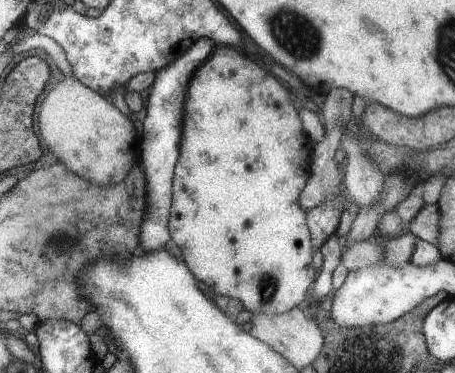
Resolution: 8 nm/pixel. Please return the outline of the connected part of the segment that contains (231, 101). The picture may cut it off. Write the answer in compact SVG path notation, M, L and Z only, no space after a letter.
M219 46L214 53L195 70L189 85L189 93L184 103L182 117L182 147L178 159L177 169L174 170L173 200L171 206L170 230L171 242L179 251L182 260L194 272L194 276L201 285L212 295L224 295L241 300L244 309L252 314L279 315L293 310L307 297L309 287L314 285L315 268L313 267L311 249L312 235L309 235L307 223L307 209L299 204L299 195L303 191L310 176L309 165L312 165L313 143L303 135L300 113L291 100L290 89L282 80L282 74L271 70L266 65L252 61L241 55L230 46Z

